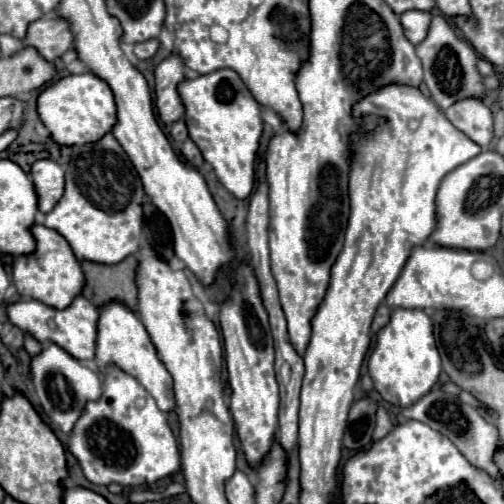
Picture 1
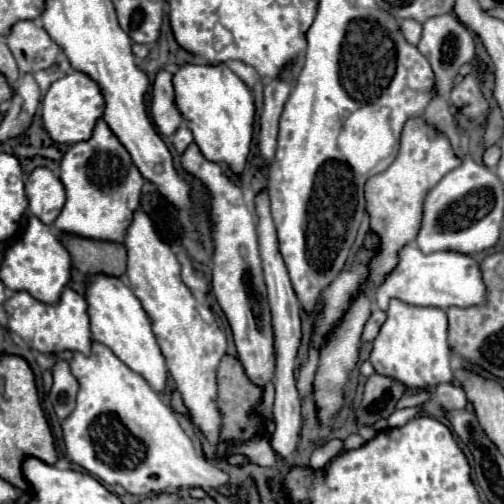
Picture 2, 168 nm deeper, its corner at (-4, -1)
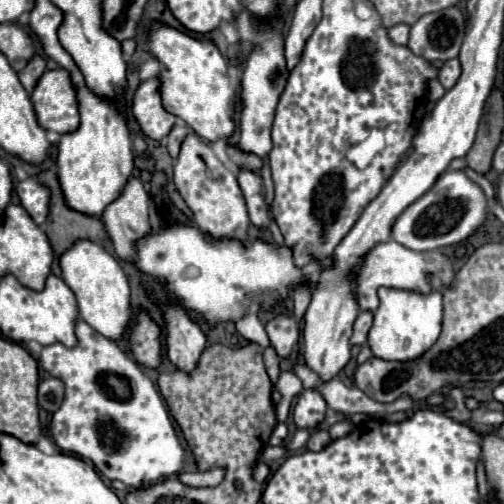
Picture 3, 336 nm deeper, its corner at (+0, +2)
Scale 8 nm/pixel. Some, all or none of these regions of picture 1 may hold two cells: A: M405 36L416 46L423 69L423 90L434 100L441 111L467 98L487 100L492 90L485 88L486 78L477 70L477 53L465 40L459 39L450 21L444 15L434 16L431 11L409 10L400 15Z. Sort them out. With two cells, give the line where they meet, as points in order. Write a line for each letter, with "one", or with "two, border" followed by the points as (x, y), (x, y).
A: two, border (433, 15), (426, 36), (416, 46)

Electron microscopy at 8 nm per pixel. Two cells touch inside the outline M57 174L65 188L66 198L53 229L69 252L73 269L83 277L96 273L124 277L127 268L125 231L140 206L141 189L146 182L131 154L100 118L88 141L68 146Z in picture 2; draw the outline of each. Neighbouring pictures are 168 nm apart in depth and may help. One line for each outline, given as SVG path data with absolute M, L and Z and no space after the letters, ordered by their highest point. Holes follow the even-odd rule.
M104 119L97 120L88 141L68 146L61 158L57 174L65 188L66 198L63 209L53 224L55 232L77 234L93 240L124 242L125 231L132 221L133 213L140 206L141 189L146 180L142 178L141 172L133 163L129 151L119 142L117 136L114 136Z
M58 232L58 240L69 252L70 263L79 275L87 277L106 273L124 277L127 268L127 252L124 242L93 240L77 234Z

